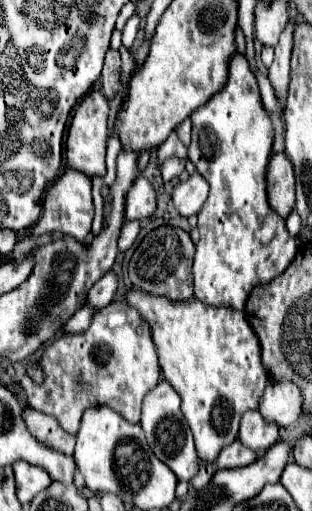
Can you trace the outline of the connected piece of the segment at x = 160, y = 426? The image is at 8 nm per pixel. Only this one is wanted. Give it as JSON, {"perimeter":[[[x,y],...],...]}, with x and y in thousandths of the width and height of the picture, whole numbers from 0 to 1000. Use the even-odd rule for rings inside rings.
{"perimeter":[[[516,740],[510,751],[497,759],[484,759],[484,767],[471,767],[471,775],[458,779],[446,830],[471,853],[471,865],[484,869],[484,881],[497,885],[497,892],[561,924],[567,939],[606,943],[638,920],[638,896],[625,888],[619,853],[612,853],[612,841],[606,841],[587,810],[580,810],[574,791],[580,791],[574,771],[548,759],[548,751],[535,751],[529,740]]]}

